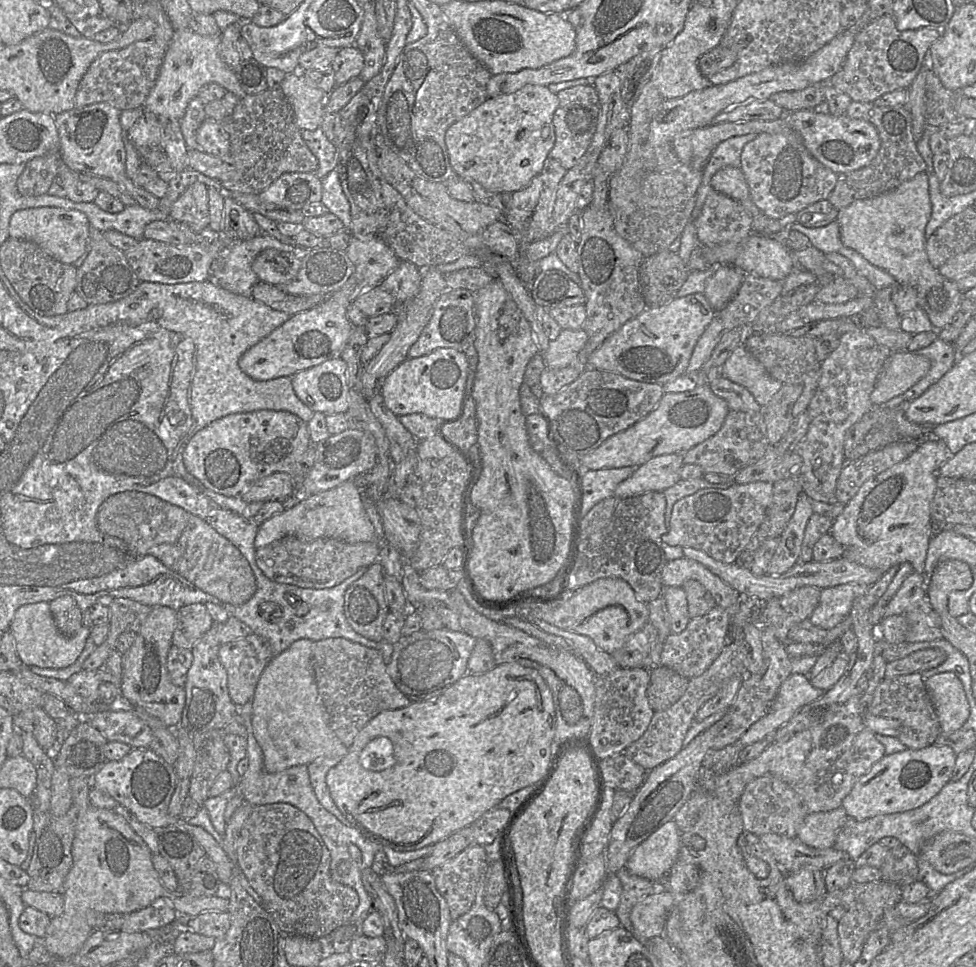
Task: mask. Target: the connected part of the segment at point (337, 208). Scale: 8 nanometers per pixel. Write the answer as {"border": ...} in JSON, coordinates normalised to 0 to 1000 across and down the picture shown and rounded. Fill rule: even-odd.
{"border":[[[344,176],[337,178],[330,186],[331,211],[337,220],[345,223],[351,231],[355,238],[360,236],[359,210],[352,201],[347,180]]]}

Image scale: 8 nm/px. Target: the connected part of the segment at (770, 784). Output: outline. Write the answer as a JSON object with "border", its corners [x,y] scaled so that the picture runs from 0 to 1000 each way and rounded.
{"border":[[[790,800],[766,810],[756,828],[756,835],[763,858],[777,866],[793,861],[816,867],[825,845],[830,842],[825,838],[818,821],[805,809]]]}

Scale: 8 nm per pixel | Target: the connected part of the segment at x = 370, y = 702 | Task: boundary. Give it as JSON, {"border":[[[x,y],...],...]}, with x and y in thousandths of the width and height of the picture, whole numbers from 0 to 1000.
{"border":[[[334,660],[322,664],[320,689],[326,717],[337,738],[338,752],[355,772],[360,772],[369,755],[393,734],[421,728],[395,694],[390,674],[355,660]]]}

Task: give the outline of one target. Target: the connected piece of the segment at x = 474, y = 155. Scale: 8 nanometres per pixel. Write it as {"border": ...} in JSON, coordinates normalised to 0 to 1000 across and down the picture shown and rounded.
{"border":[[[554,88],[499,101],[457,135],[463,175],[471,184],[488,187],[503,199],[525,201],[536,195],[553,180],[569,149],[567,121],[572,110],[571,97]]]}

